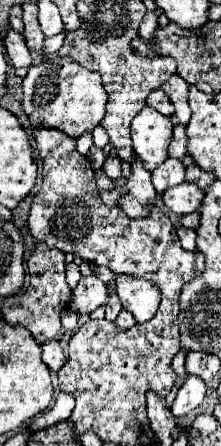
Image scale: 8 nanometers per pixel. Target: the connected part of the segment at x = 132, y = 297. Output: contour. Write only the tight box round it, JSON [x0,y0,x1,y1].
[116,274,160,322]

